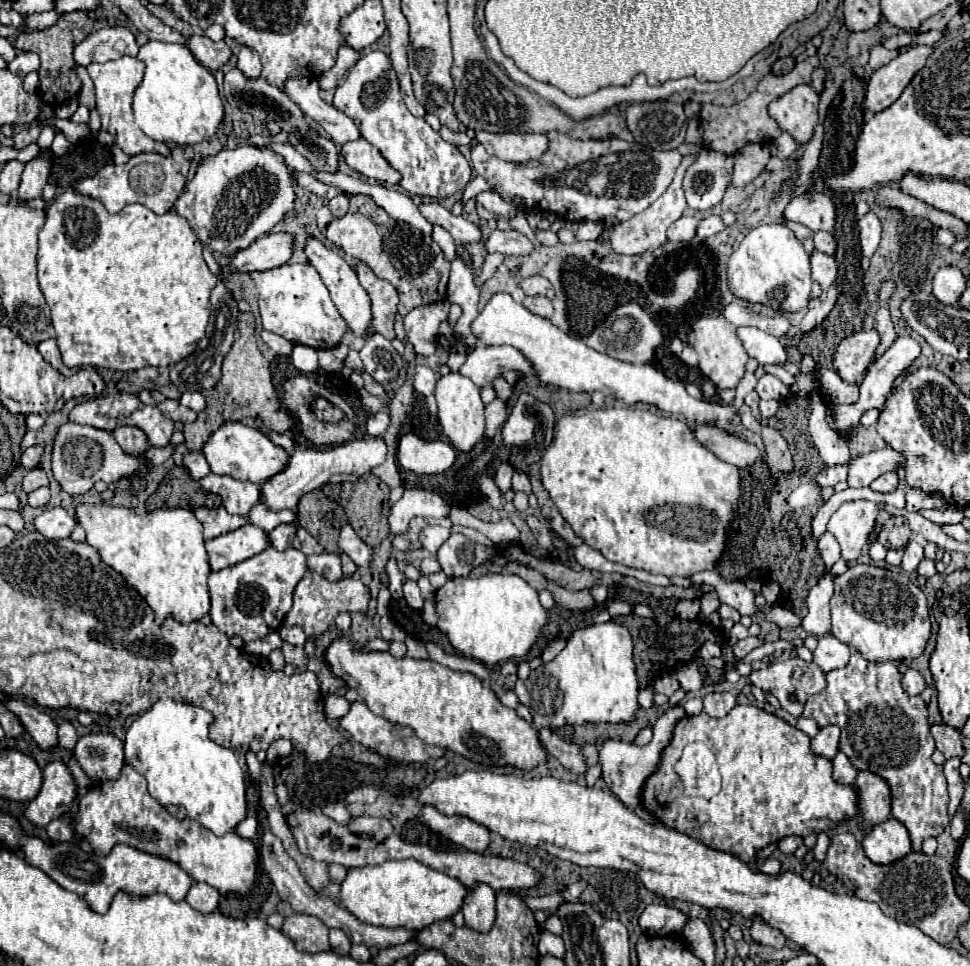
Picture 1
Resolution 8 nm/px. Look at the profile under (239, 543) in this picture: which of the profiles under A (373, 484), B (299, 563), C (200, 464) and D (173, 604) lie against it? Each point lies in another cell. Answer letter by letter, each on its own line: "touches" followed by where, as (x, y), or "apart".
A: apart
B: touches (241, 560)
C: apart
D: touches (207, 555)

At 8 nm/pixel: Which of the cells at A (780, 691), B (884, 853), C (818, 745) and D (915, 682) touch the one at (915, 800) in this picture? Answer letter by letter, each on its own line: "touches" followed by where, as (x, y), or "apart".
A: touches (815, 693)
B: touches (905, 829)
C: touches (839, 729)
D: touches (905, 690)

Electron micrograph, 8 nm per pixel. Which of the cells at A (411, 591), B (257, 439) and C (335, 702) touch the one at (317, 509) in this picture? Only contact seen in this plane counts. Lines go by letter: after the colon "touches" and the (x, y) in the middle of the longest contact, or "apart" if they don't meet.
A: apart
B: apart
C: apart

